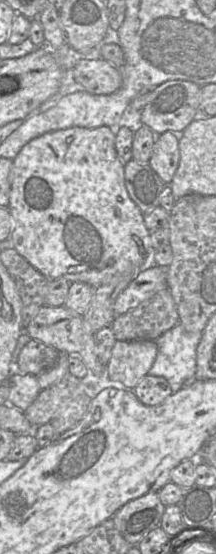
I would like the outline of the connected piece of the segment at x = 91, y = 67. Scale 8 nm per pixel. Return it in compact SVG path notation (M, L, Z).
M80 59L73 68L73 76L84 91L96 95L112 94L122 85L120 70L104 59Z

